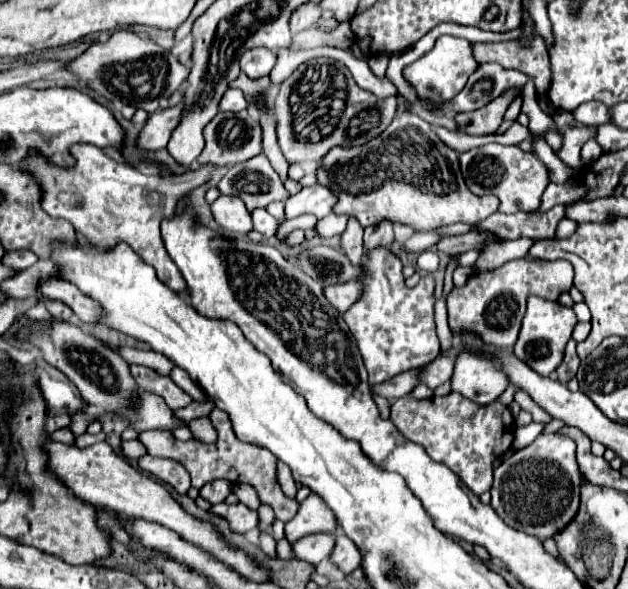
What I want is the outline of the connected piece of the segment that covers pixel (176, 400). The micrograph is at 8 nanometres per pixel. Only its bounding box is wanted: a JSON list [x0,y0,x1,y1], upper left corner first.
[130,365,192,409]

